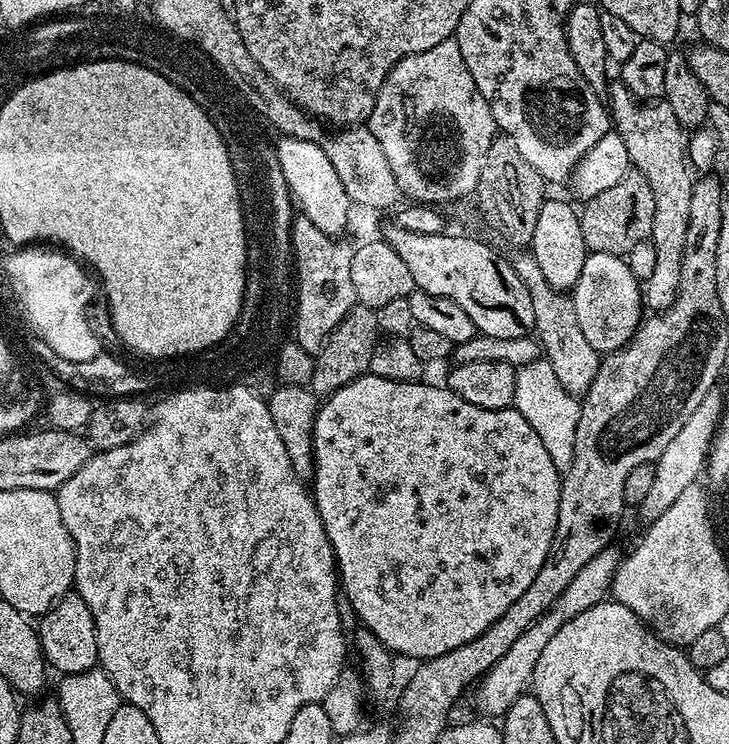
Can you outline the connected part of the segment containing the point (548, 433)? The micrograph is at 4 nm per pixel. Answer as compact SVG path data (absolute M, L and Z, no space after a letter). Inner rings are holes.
M547 358L516 369L512 403L516 411L522 414L522 418L526 418L530 426L534 426L534 434L542 438L542 446L546 446L554 466L561 474L567 472L572 461L574 430L578 430L580 400L571 396L562 386L562 382L558 382L558 374L554 374L554 366L550 366Z

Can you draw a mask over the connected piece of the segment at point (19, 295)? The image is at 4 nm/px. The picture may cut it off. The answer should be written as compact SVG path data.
M49 248L40 252L36 250L17 249L6 260L6 276L9 289L12 291L20 284L20 288L12 293L17 298L19 307L22 309L27 329L36 329L50 344L52 352L59 358L68 361L86 361L102 353L105 353L110 338L115 337L115 329L110 323L110 313L102 312L100 306L93 308L89 301L92 296L90 284L84 280L84 276L78 272L79 261L67 253Z

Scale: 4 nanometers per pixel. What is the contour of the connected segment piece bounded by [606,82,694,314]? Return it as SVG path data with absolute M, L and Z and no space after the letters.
M619 82L607 89L606 104L610 109L614 131L620 135L622 142L626 142L626 154L631 167L640 172L646 182L650 182L650 190L654 193L654 226L650 237L650 243L654 246L654 274L643 281L642 300L649 313L659 314L674 306L674 300L678 298L678 286L682 282L682 250L686 250L686 229L690 227L690 194L694 183L694 168L688 157L689 137L678 118L674 118L674 110L670 110L668 103L641 102Z

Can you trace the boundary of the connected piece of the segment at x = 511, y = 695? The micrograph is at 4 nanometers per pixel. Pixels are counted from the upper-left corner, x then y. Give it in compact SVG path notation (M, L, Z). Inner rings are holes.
M609 546L594 554L594 558L590 558L590 562L586 562L586 566L578 570L576 577L570 581L570 586L562 590L556 605L546 615L539 616L526 630L526 634L522 634L522 638L518 638L518 642L514 642L514 646L510 646L510 650L506 650L506 654L502 654L502 658L498 658L496 665L484 675L475 691L477 690L476 704L485 712L481 712L485 717L503 717L510 706L514 706L516 699L529 691L534 666L542 650L546 650L546 642L550 642L550 638L554 638L554 634L558 634L558 630L562 630L562 626L566 626L570 618L582 614L582 610L590 610L590 606L601 603L609 595L616 567L622 559L621 553L616 553L614 549L615 547Z

